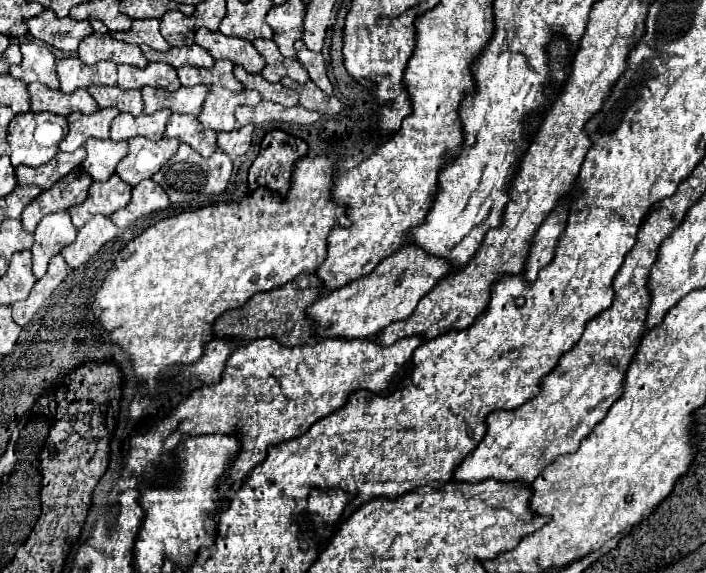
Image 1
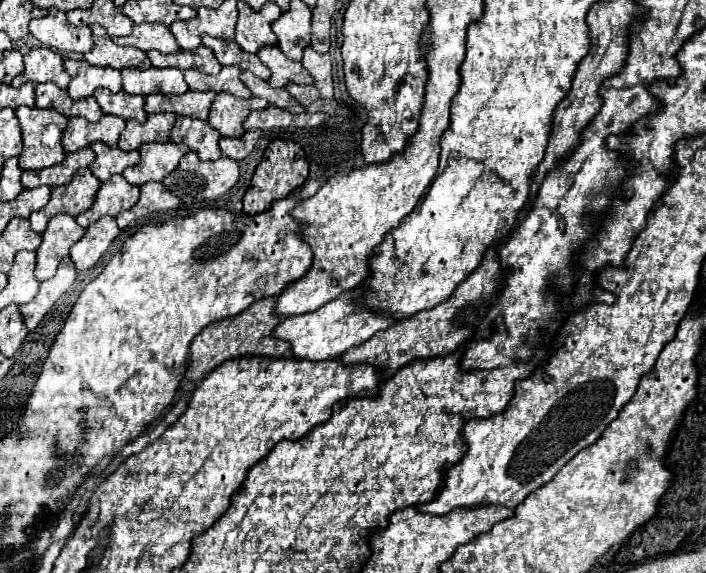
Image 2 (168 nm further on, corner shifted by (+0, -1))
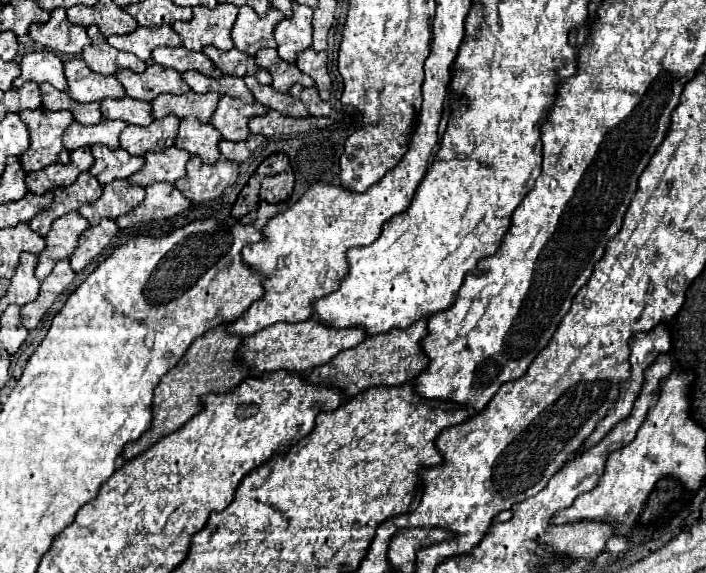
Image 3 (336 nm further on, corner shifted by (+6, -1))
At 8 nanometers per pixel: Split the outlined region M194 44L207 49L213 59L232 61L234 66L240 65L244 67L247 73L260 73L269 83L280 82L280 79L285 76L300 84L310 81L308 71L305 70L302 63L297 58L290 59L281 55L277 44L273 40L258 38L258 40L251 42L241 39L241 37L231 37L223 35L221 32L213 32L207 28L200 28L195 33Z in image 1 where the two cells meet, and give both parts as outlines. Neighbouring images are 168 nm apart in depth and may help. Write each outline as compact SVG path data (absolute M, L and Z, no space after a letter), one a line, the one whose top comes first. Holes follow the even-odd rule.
M200 28L194 36L194 44L207 49L216 60L229 60L234 66L240 65L247 73L260 73L265 68L265 58L255 50L253 42L223 35L221 32Z
M258 38L252 42L255 50L265 58L265 68L260 75L269 83L280 82L280 79L285 76L300 84L310 81L308 71L305 70L302 63L297 58L290 59L281 55L273 40Z

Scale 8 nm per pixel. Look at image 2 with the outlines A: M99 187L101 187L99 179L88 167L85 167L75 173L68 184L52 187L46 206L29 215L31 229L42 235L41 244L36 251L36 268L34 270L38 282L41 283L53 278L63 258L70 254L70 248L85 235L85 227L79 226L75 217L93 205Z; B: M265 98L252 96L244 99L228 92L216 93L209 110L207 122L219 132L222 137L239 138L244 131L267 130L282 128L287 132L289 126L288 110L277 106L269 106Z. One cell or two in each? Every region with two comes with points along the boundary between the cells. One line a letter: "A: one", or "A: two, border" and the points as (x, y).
A: two, border (74, 217), (68, 213), (57, 213), (48, 221), (42, 234)
B: two, border (267, 104), (265, 108), (253, 110), (245, 118), (242, 122), (244, 130)

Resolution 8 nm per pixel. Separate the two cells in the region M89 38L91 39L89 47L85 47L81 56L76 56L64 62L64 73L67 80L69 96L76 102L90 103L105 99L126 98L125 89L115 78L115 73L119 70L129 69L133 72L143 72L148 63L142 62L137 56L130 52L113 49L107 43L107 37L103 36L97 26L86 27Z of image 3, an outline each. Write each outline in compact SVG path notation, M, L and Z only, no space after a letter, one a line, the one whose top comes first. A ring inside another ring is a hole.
M88 26L86 29L91 42L89 47L83 49L81 57L91 70L104 75L115 75L123 69L137 73L146 70L148 63L142 62L130 52L113 49L97 26Z
M76 56L64 62L64 73L67 80L69 96L76 102L90 103L105 99L126 98L125 89L115 78L115 75L98 74L91 70L81 56Z

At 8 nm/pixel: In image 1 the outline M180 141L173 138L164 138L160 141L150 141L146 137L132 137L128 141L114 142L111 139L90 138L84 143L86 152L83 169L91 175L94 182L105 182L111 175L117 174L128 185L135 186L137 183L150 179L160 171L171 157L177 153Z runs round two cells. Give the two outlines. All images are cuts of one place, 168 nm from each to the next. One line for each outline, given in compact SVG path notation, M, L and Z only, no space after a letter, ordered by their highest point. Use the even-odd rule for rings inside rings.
M132 137L127 141L128 152L117 165L116 174L125 183L135 186L150 179L177 153L180 141L164 138L150 141L146 137Z
M90 138L84 143L86 152L83 169L91 175L94 182L105 182L116 174L117 165L127 155L127 141L114 142L111 139Z

